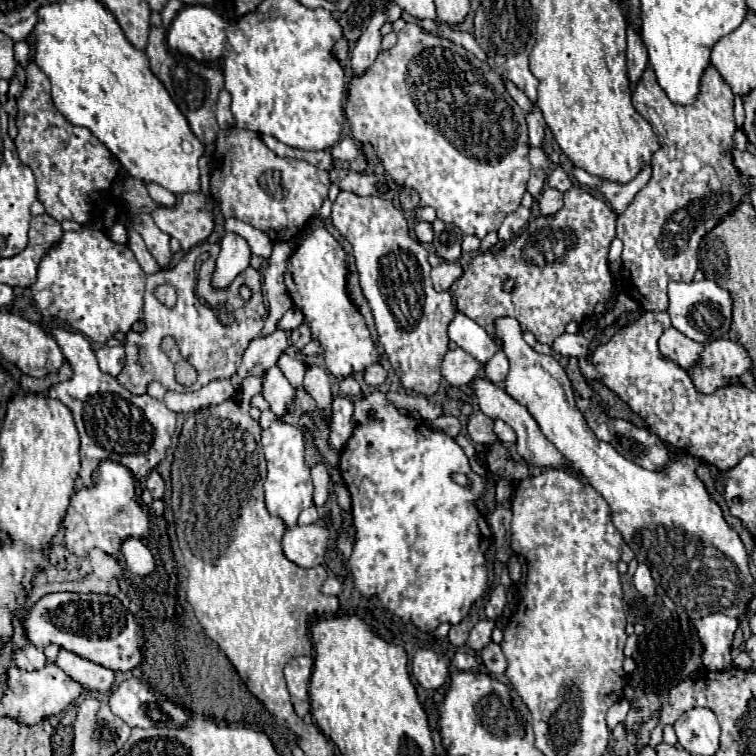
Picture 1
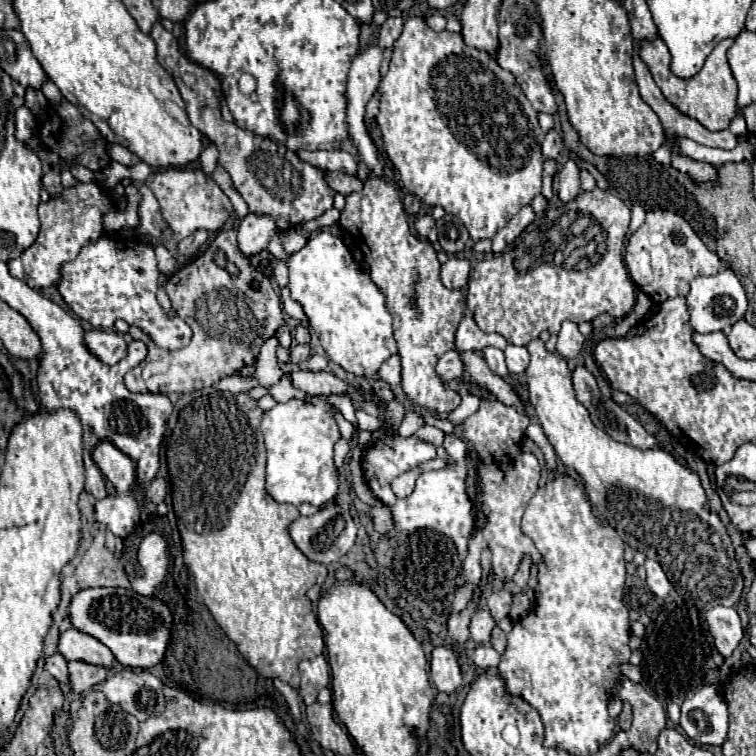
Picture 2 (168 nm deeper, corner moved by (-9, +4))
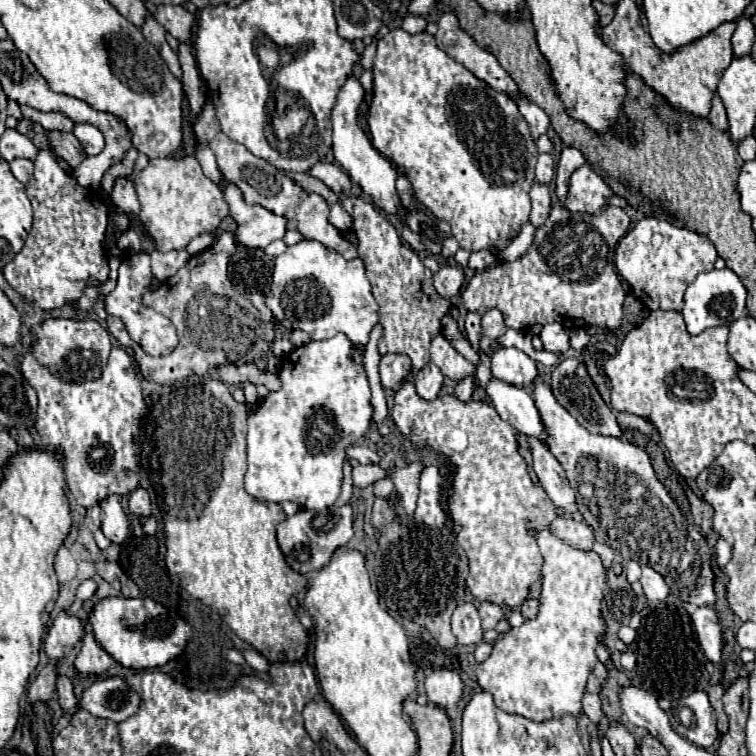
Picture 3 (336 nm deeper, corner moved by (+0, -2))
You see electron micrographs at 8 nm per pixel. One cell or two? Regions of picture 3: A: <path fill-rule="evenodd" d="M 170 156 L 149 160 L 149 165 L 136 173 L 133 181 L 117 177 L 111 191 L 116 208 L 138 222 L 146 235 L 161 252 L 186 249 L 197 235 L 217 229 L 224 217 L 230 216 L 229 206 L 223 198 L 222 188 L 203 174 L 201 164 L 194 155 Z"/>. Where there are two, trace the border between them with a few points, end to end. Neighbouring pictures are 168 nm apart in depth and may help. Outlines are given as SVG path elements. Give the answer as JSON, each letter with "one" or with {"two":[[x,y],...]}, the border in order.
{"A":{"two":[[132,181],[139,205],[137,221]]}}

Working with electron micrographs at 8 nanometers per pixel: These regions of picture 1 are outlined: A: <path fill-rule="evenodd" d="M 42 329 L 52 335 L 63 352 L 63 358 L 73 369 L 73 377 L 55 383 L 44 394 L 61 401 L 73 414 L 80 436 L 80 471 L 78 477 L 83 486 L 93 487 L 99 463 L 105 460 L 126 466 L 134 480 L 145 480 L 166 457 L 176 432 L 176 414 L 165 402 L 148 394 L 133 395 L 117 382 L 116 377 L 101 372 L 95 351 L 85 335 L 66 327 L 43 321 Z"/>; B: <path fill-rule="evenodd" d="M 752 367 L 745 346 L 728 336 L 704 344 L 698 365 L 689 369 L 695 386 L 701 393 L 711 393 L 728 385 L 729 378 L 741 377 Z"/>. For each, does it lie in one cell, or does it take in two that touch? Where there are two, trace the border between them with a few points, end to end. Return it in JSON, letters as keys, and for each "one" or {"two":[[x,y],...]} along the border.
{"A":"one","B":"one"}

